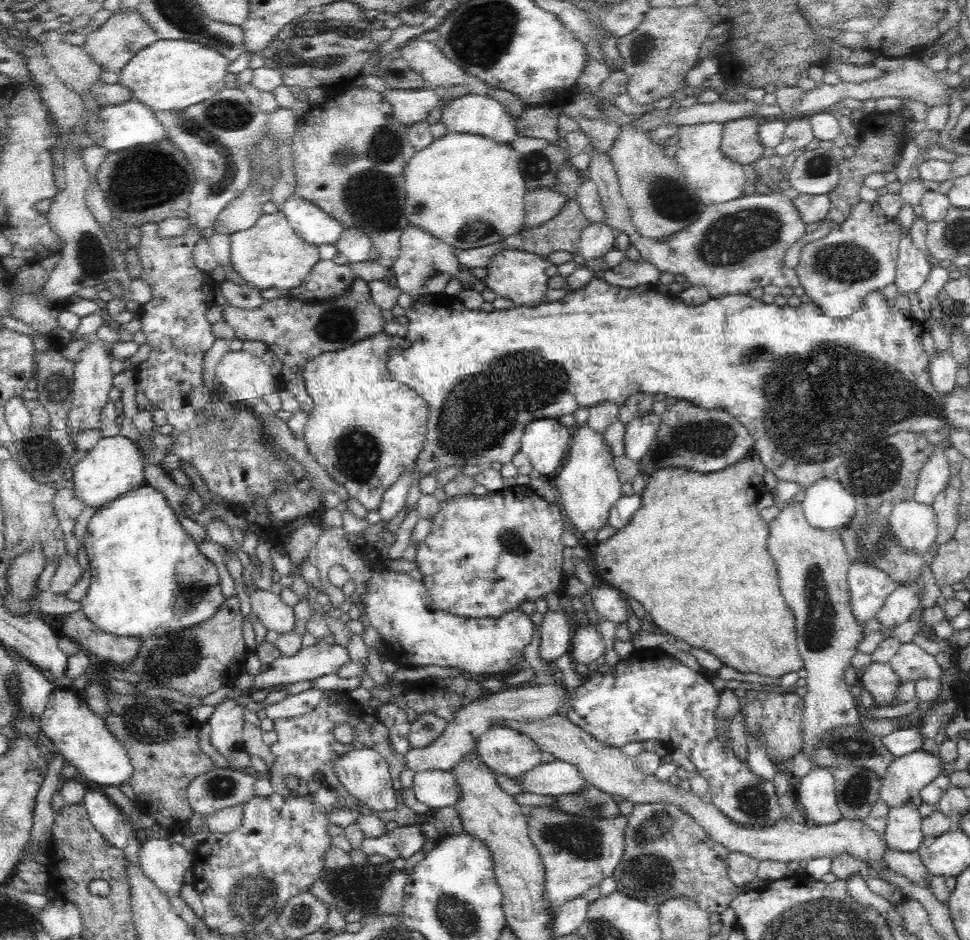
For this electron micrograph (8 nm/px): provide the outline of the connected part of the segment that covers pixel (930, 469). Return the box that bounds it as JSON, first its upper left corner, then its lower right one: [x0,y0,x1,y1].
[914,444,950,506]

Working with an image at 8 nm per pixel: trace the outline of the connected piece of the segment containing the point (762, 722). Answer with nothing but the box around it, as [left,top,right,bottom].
[742,691,805,762]

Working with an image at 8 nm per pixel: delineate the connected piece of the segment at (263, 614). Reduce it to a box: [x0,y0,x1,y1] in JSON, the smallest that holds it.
[250,589,301,634]

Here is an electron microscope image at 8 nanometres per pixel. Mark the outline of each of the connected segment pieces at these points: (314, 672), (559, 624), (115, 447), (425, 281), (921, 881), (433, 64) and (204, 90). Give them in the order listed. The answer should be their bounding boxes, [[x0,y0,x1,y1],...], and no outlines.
[[252,643,350,690],[539,606,574,663],[73,435,144,508],[391,225,460,296],[884,847,930,888],[400,39,493,95],[119,39,230,112]]

